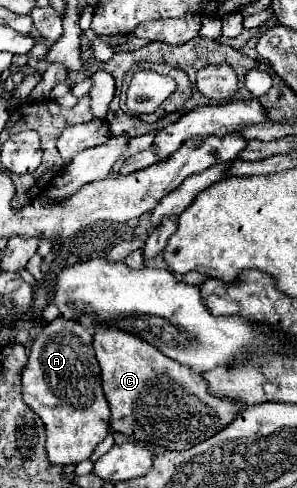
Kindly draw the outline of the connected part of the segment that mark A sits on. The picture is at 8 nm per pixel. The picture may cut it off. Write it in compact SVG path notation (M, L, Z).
M52 320L32 342L22 386L24 402L34 408L46 426L48 460L56 466L88 460L110 430L110 406L102 392L92 332L76 320Z

